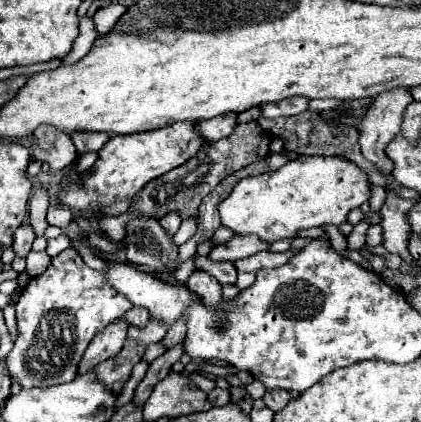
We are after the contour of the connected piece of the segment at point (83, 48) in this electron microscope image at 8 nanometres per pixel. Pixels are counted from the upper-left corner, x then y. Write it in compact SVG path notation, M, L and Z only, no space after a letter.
M84 16L80 20L80 34L78 34L78 38L76 38L76 42L70 50L70 56L66 56L66 60L62 64L76 64L78 60L82 60L90 52L90 48L94 44L94 38L96 38L94 22L88 16Z

